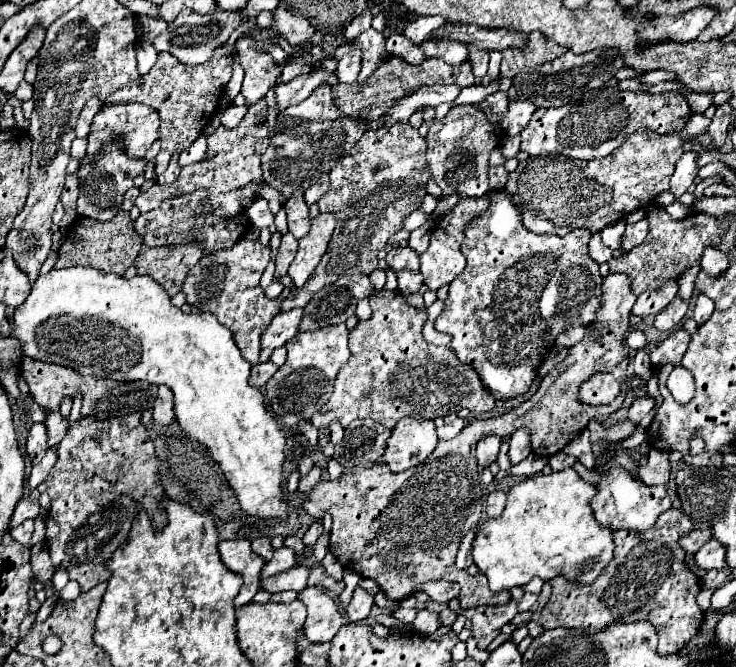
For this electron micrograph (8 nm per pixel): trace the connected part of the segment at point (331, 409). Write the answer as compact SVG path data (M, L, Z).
M386 289L376 291L370 297L370 305L374 311L372 319L360 321L358 327L354 331L350 331L352 357L340 369L340 373L334 381L330 401L318 413L314 413L314 417L310 419L312 425L318 429L328 427L332 419L338 419L346 427L354 419L368 417L376 423L382 423L386 429L392 431L402 417L424 417L424 419L444 417L446 415L446 383L462 383L460 381L462 377L478 377L478 373L474 373L474 367L462 365L462 361L458 361L458 357L454 357L454 349L436 347L436 345L430 345L424 341L422 325L424 325L426 311L420 311L420 309L408 305L396 291L386 291Z

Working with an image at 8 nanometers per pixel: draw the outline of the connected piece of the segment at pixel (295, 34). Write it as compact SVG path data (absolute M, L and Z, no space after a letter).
M278 7L274 11L274 21L272 21L270 27L274 31L278 31L290 45L302 45L314 33L308 19L304 19L300 15L292 15L290 11L286 11L282 7Z

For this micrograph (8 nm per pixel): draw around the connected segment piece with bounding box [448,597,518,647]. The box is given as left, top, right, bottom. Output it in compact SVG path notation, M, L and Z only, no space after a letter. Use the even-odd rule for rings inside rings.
M458 597L452 599L450 609L454 613L464 613L472 621L472 637L476 639L478 647L488 647L500 629L512 621L512 617L518 613L518 605L512 599L506 605L492 605L492 607L476 607L476 609L462 609Z

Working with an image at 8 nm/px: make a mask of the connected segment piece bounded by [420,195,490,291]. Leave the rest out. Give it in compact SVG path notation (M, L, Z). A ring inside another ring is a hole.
M488 195L472 199L472 197L460 197L458 205L444 217L436 219L436 227L432 231L430 237L430 247L420 255L420 273L424 275L424 285L430 291L438 291L444 285L450 285L454 281L454 277L458 277L462 273L462 269L466 267L466 257L460 251L460 243L464 237L464 227L474 219L480 217L486 209L490 207L490 199Z

